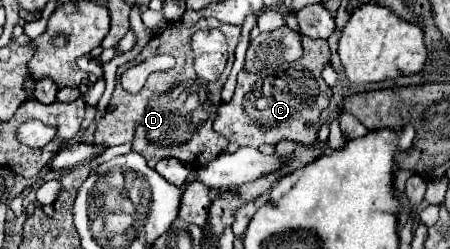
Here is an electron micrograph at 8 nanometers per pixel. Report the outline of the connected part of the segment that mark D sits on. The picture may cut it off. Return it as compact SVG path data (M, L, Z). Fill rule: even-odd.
M201 18L191 28L187 28L181 22L167 24L167 28L161 34L153 36L153 40L145 46L145 50L135 60L117 68L117 86L115 86L115 92L111 96L105 116L97 124L95 144L115 146L115 144L129 142L135 152L145 156L145 160L151 168L155 168L155 164L163 158L177 158L191 166L207 166L213 158L221 156L227 150L229 140L225 140L223 136L213 132L213 120L217 114L217 104L221 104L223 84L233 67L234 50L237 47L240 33L241 26L224 24L215 18ZM205 28L221 30L226 36L228 47L231 48L225 70L217 82L197 80L193 64L189 64L189 62L193 62L191 36L197 30ZM155 54L171 54L171 56L175 56L177 62L171 70L149 76L149 80L145 82L141 92L137 92L137 94L125 92L119 84L121 72L125 68L129 68L131 64L139 64L141 60L155 56ZM183 60L185 60L185 64L183 64Z

